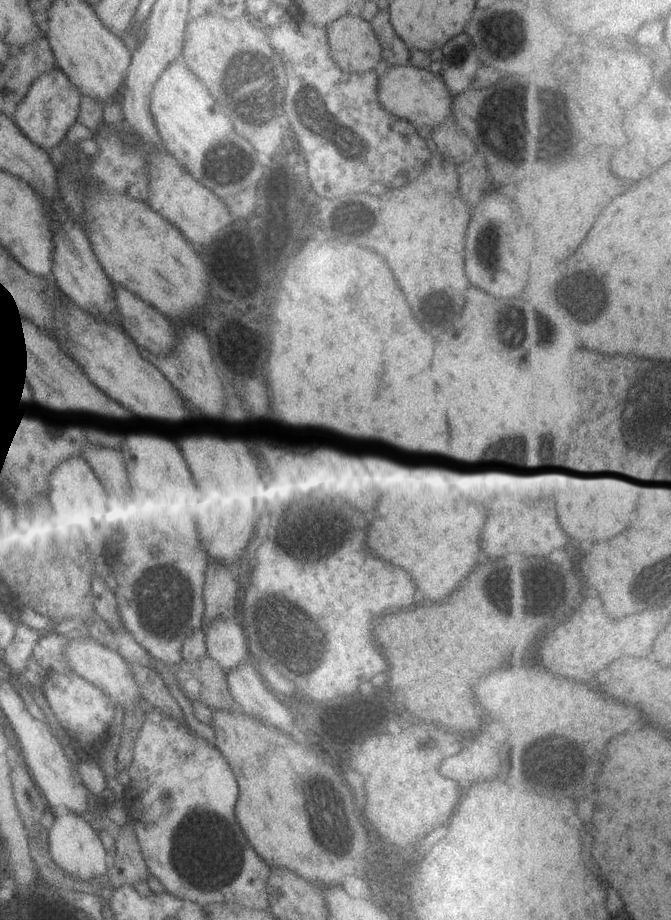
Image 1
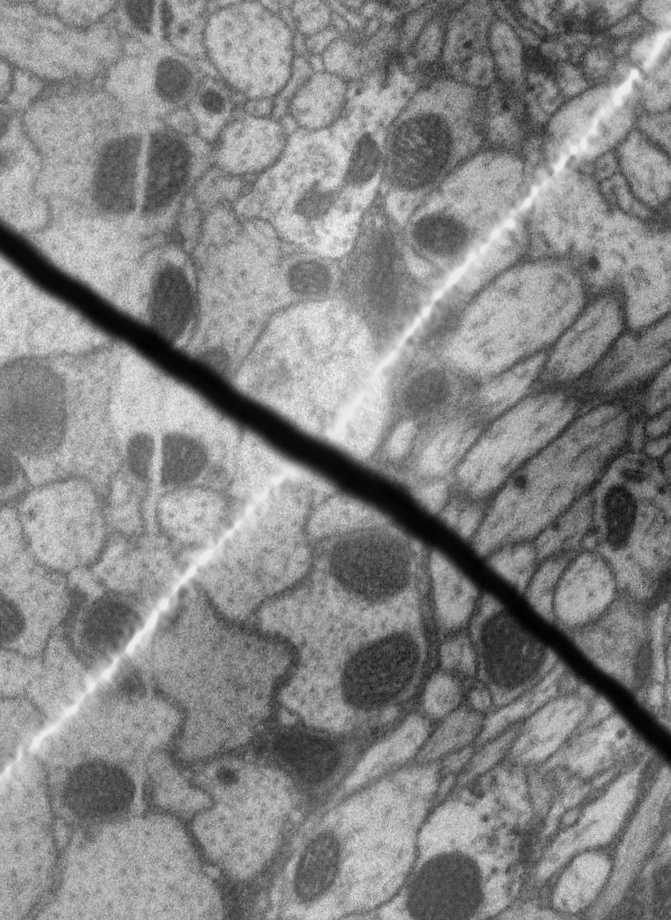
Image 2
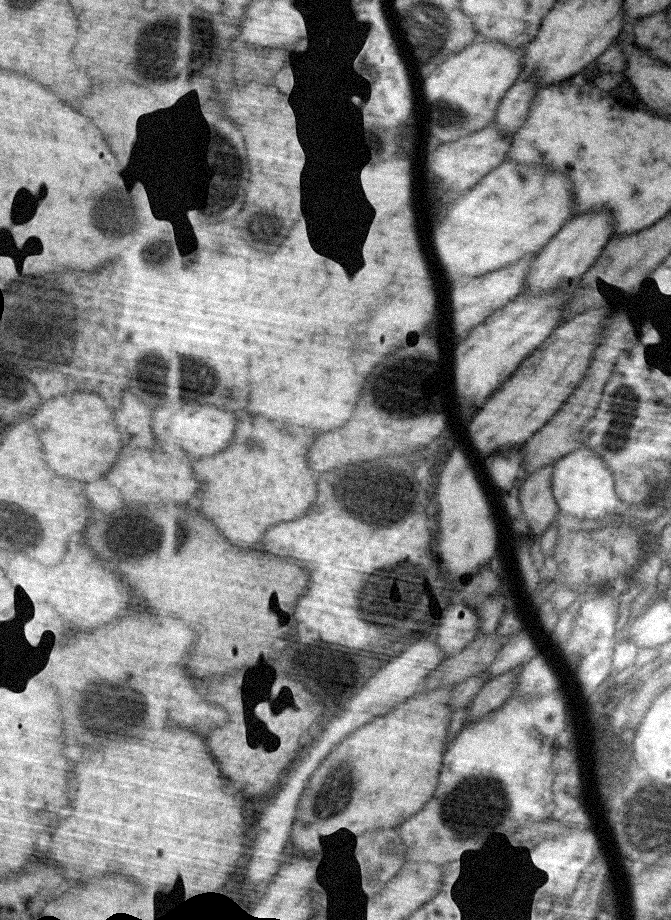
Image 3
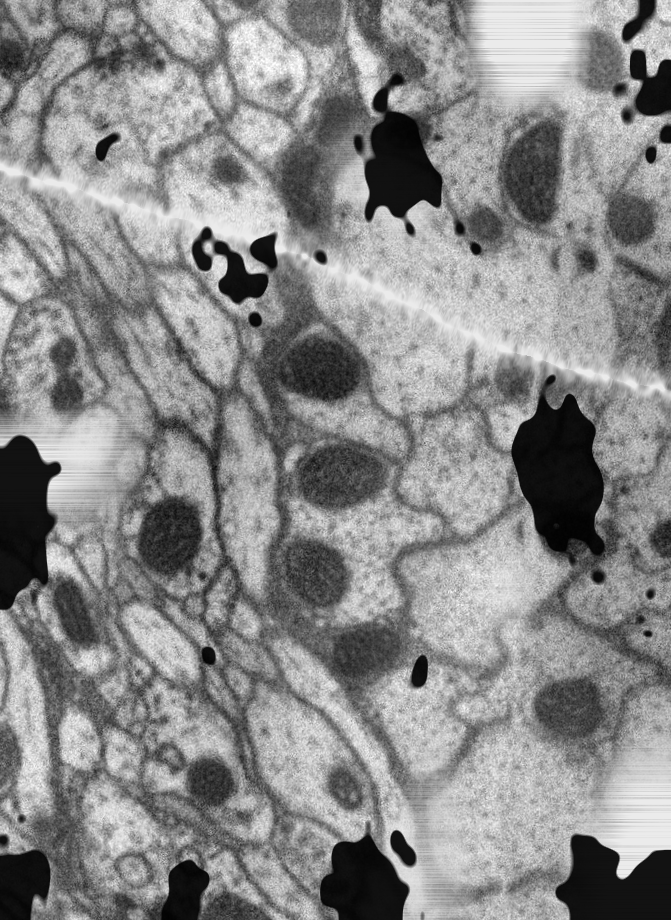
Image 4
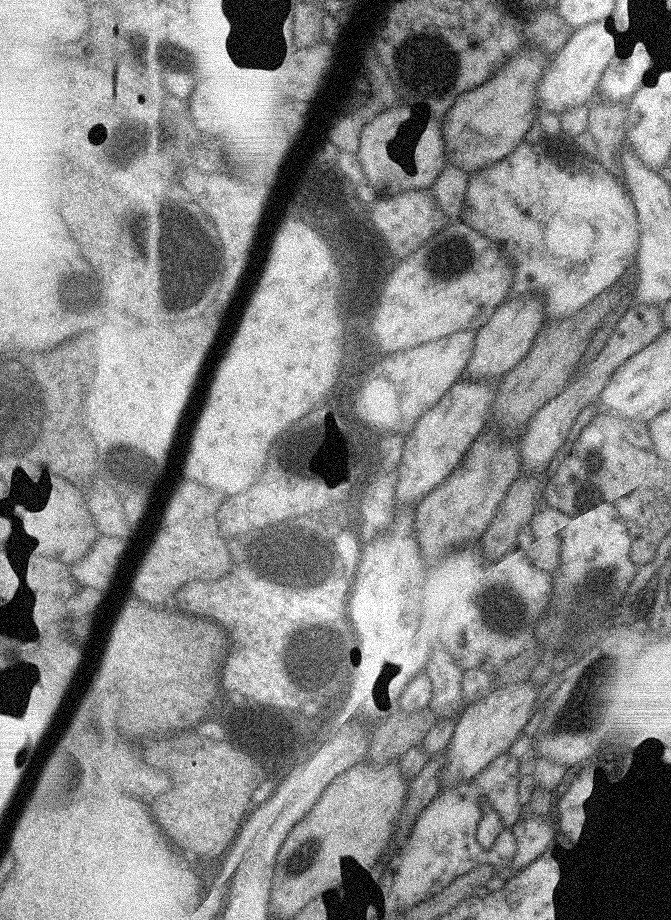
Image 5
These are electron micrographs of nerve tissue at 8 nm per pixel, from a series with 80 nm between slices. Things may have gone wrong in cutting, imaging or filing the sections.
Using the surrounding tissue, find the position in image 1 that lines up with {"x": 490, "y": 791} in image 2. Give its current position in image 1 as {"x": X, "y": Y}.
{"x": 174, "y": 752}

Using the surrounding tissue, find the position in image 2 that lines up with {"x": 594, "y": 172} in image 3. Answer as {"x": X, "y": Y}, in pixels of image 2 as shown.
{"x": 593, "y": 278}

